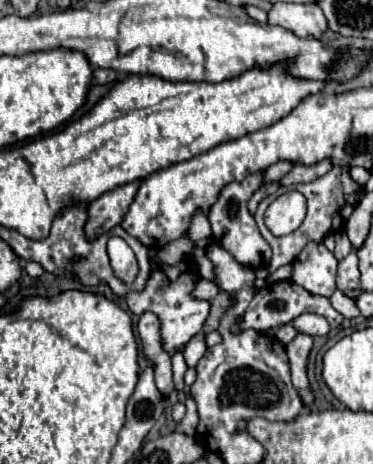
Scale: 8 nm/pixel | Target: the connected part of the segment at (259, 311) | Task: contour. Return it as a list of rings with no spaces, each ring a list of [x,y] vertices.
[[[285,280],[285,282],[273,282],[273,284],[265,284],[263,288],[259,288],[243,316],[243,320],[239,324],[235,324],[235,332],[245,330],[245,328],[253,328],[257,332],[265,332],[269,328],[277,328],[287,324],[289,320],[297,318],[303,312],[323,312],[323,316],[327,318],[331,328],[337,328],[343,322],[343,316],[331,306],[331,300],[325,296],[317,296],[317,294],[309,294],[303,286],[295,284],[293,280]]]

